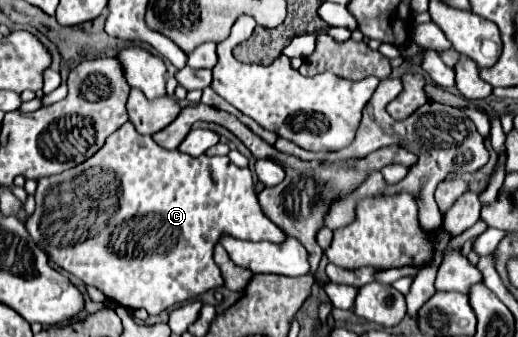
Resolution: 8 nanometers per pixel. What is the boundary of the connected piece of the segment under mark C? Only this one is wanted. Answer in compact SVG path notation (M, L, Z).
M126 122L118 132L108 136L106 144L92 158L82 162L80 166L76 166L72 170L66 170L62 174L56 174L56 176L40 178L38 180L38 190L36 190L34 198L36 198L36 212L26 220L26 228L32 234L34 242L48 254L48 258L54 264L58 264L62 270L78 276L84 284L96 286L98 290L102 290L106 294L106 298L114 300L116 304L120 304L124 308L130 308L130 310L144 308L148 314L160 314L162 310L166 310L166 308L170 308L174 304L180 304L184 300L194 300L194 298L198 298L200 294L204 294L208 290L216 290L216 288L224 286L224 278L220 274L220 268L216 266L216 262L212 258L214 246L216 246L216 242L220 240L222 234L234 236L238 240L250 240L250 242L268 240L268 242L280 244L280 242L286 240L286 234L262 212L262 208L258 204L258 198L256 198L254 180L252 180L252 174L250 174L248 168L234 166L228 160L228 156L214 156L214 158L210 158L210 156L202 154L198 158L190 158L188 154L182 154L178 150L174 150L174 152L166 150L166 148L158 146L152 136L140 136L130 122Z

